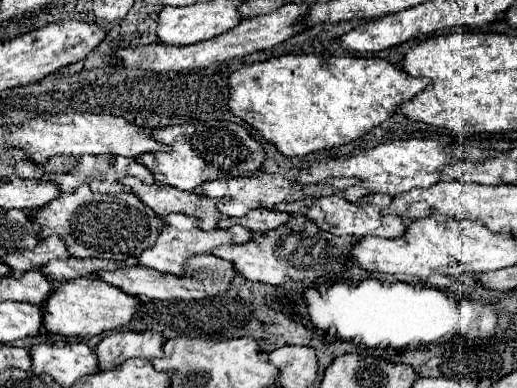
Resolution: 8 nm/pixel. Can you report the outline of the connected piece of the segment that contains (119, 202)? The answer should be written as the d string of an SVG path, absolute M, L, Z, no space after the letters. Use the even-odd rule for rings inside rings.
M87 186L77 188L71 194L61 194L59 200L45 204L33 214L35 224L39 224L41 236L57 234L67 244L67 252L75 258L103 258L125 262L131 256L141 254L145 248L155 244L159 228L163 226L161 218L155 216L137 196L119 192L119 194L95 194Z

